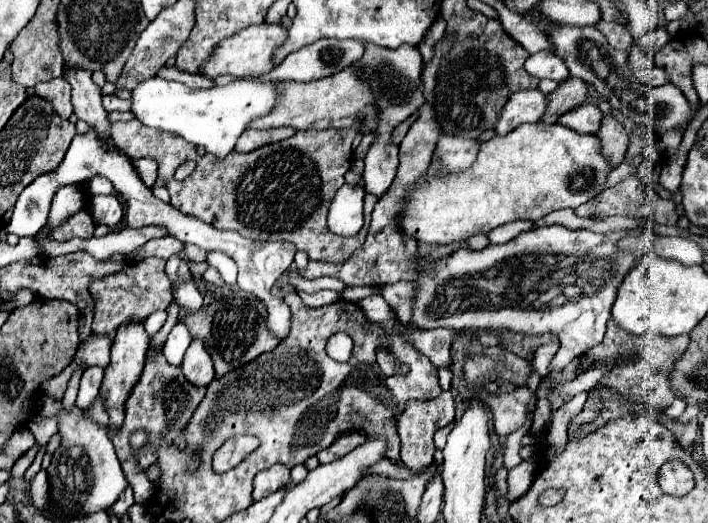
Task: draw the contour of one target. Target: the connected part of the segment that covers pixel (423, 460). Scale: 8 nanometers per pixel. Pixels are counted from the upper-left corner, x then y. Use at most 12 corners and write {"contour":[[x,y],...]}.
{"contour":[[442,391],[411,401],[399,419],[401,459],[419,473],[433,463],[433,435],[453,423]]}

